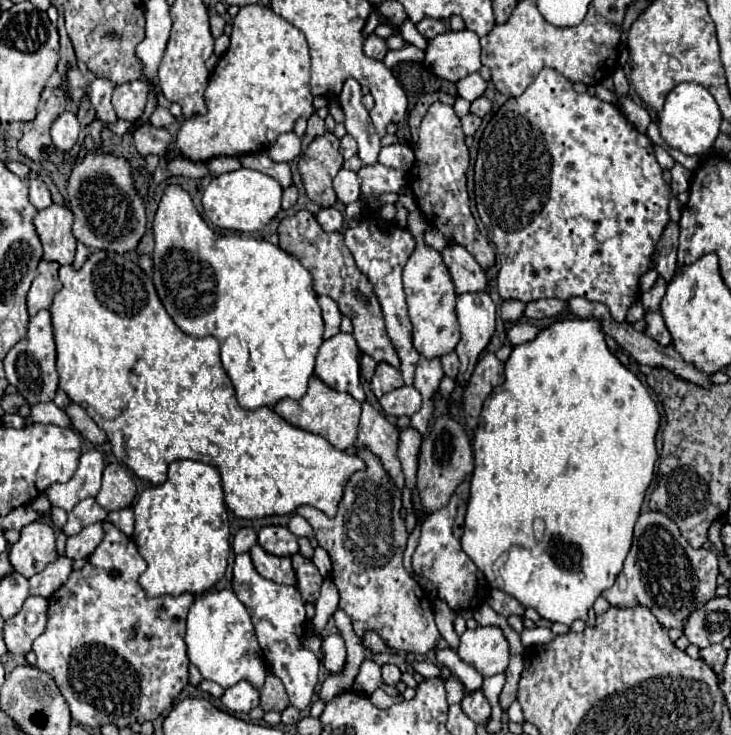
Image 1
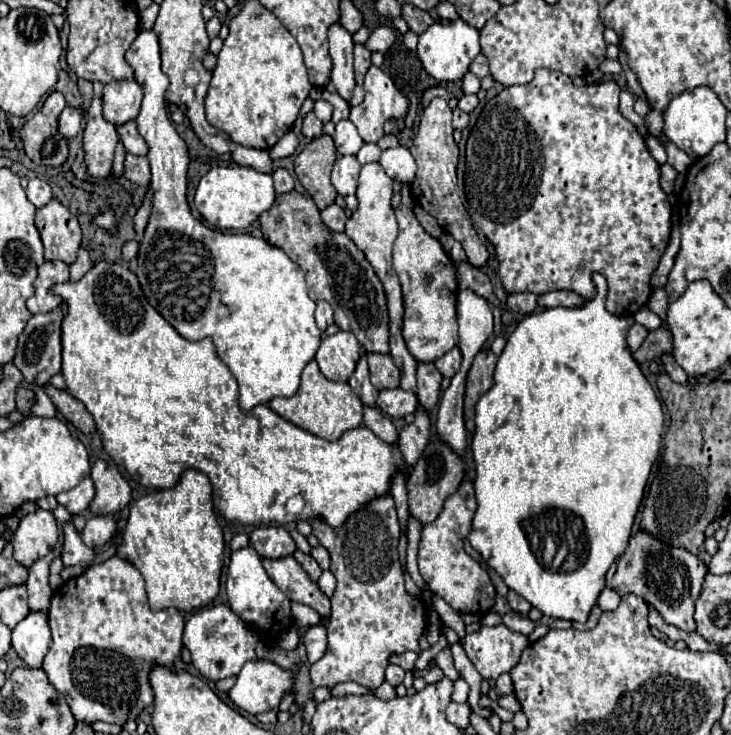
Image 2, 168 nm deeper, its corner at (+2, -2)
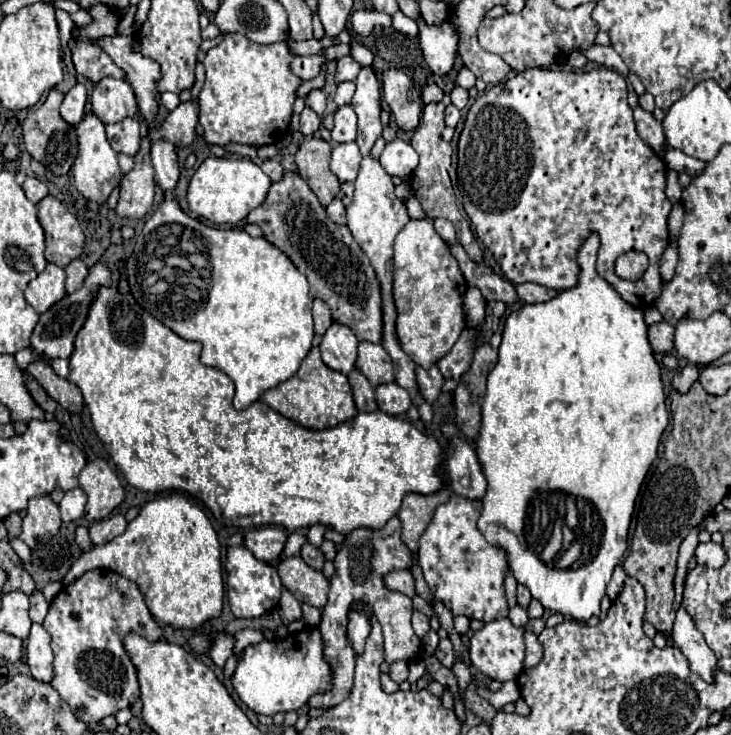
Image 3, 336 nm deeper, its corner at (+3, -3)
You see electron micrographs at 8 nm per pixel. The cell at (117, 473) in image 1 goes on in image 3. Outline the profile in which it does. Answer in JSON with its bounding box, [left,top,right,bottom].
[80,459,124,521]

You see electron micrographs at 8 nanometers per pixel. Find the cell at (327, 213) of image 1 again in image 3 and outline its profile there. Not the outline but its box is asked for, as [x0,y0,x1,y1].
[326,197,346,225]

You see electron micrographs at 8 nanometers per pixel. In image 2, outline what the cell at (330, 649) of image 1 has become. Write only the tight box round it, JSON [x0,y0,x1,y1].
[305,626,327,664]

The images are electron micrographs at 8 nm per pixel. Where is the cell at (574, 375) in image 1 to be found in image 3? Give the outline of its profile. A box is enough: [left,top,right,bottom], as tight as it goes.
[476,233,670,621]

